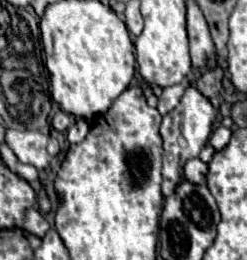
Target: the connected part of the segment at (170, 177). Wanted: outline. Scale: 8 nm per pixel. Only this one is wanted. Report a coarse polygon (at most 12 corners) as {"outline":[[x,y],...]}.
{"outline":[[193,84],[161,122],[163,196],[211,136],[217,108]]}

